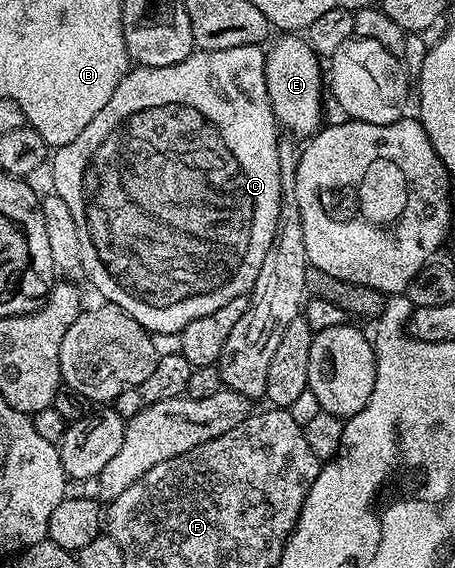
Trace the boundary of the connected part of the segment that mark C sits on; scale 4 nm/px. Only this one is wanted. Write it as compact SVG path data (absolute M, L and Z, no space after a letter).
M243 45L235 49L215 49L214 51L197 49L194 50L193 54L188 55L186 59L179 61L179 65L167 65L166 67L142 67L137 65L126 71L123 81L119 81L115 93L111 93L111 101L107 101L107 105L103 105L103 109L99 109L99 113L95 113L95 121L91 121L91 125L87 125L87 129L83 129L83 133L79 133L79 137L75 137L75 141L56 148L51 155L51 167L53 163L52 190L59 197L63 197L63 201L67 201L67 209L71 209L71 214L75 217L75 225L79 232L80 274L89 278L90 285L102 295L100 298L104 302L114 303L119 306L120 309L125 310L139 325L145 327L152 334L180 333L187 325L191 325L191 321L196 321L198 317L207 317L207 313L215 313L215 309L227 305L227 301L235 301L235 297L240 295L248 296L255 285L255 277L259 277L259 268L263 266L263 257L267 257L267 249L271 249L271 241L275 237L275 229L279 221L281 178L279 177L278 138L279 124L277 118L273 116L271 101L267 93L265 51L258 45Z

